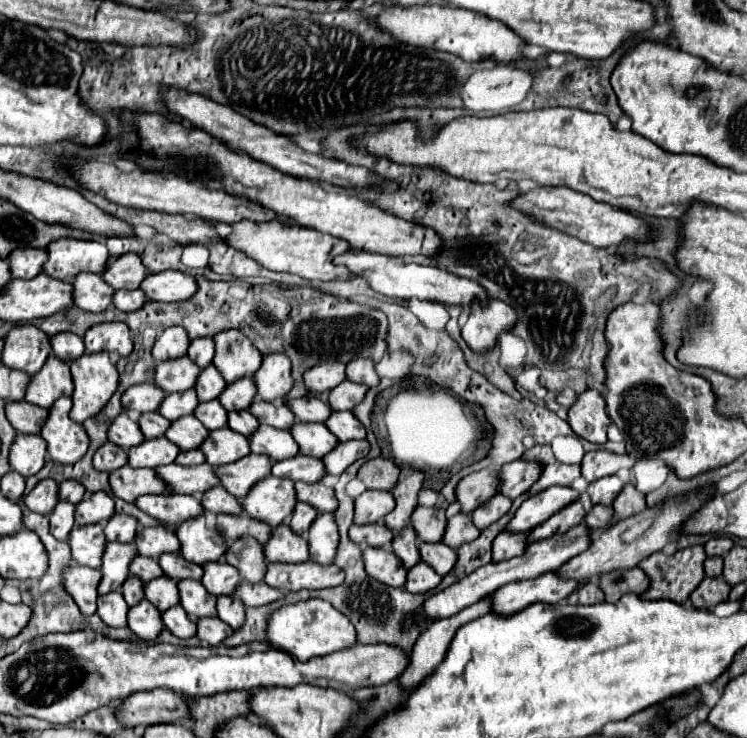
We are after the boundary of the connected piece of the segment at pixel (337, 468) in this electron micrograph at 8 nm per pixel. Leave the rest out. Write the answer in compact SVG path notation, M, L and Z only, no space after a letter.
M345 441L345 443L339 443L333 451L329 451L325 457L323 457L323 463L325 463L325 471L327 475L341 475L351 463L355 463L357 459L365 457L369 453L369 443L367 441Z

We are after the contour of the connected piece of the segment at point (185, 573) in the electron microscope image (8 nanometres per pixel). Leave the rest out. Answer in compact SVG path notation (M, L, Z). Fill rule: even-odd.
M163 553L159 557L159 565L163 569L163 573L175 581L185 579L185 577L193 577L193 579L201 579L201 567L193 565L189 561L185 561L179 553Z

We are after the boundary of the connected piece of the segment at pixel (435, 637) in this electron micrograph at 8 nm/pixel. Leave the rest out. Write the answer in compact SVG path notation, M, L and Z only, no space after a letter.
M485 597L485 599L477 601L475 605L465 607L457 615L447 617L447 619L439 619L433 625L425 627L421 631L419 639L413 645L407 669L399 677L401 685L407 687L407 689L413 689L413 685L417 685L417 681L421 677L427 677L439 665L441 657L445 657L445 649L449 647L449 641L453 639L453 633L461 625L465 625L469 621L475 621L477 617L481 617L489 611L491 611L491 601Z

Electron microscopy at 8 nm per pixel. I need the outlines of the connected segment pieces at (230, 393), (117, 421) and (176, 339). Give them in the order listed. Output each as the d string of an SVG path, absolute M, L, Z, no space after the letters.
M241 377L229 383L217 399L227 411L241 411L251 405L251 401L255 399L255 391L257 389L253 385L253 377Z
M123 411L123 413L119 413L119 415L111 421L109 431L107 431L107 439L109 439L111 443L123 447L123 449L129 449L129 447L133 447L133 445L139 445L141 439L145 439L145 437L141 435L139 425L137 425L135 421L131 421L131 419L127 417L127 413Z
M169 327L165 329L153 343L153 359L167 361L167 359L177 359L185 355L185 347L189 345L189 337L185 329L181 327Z

